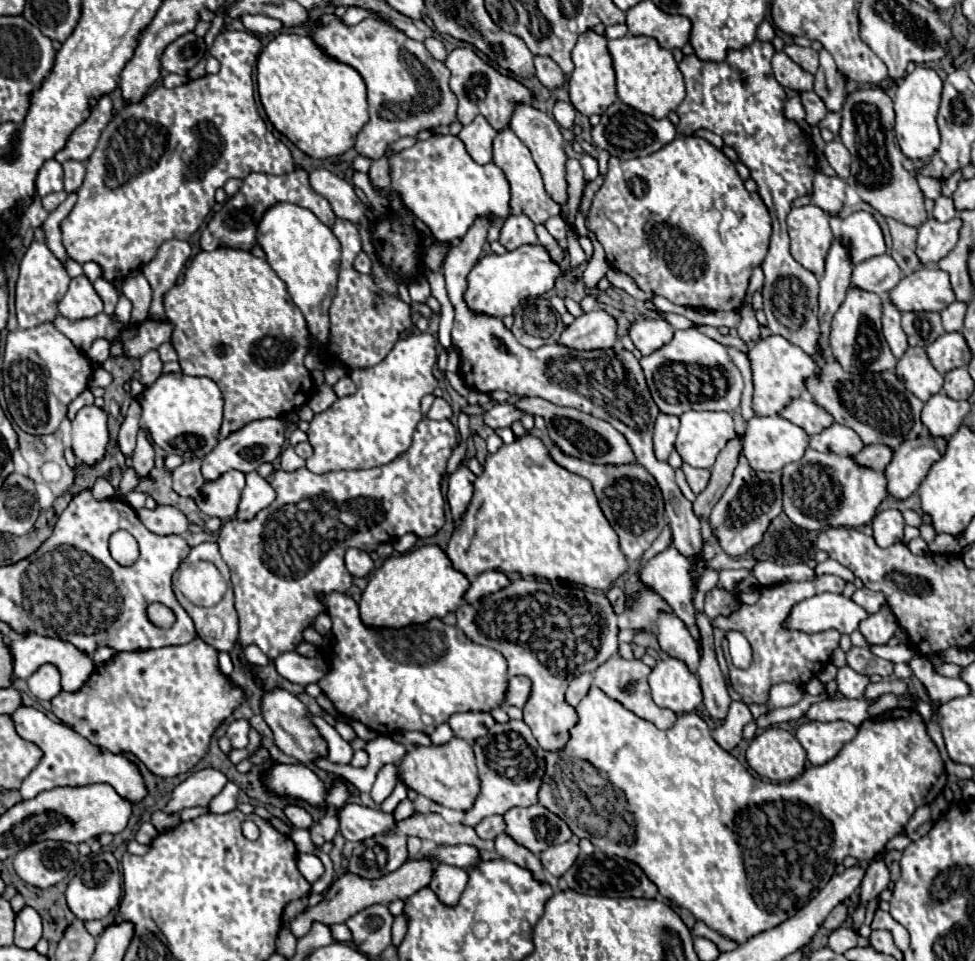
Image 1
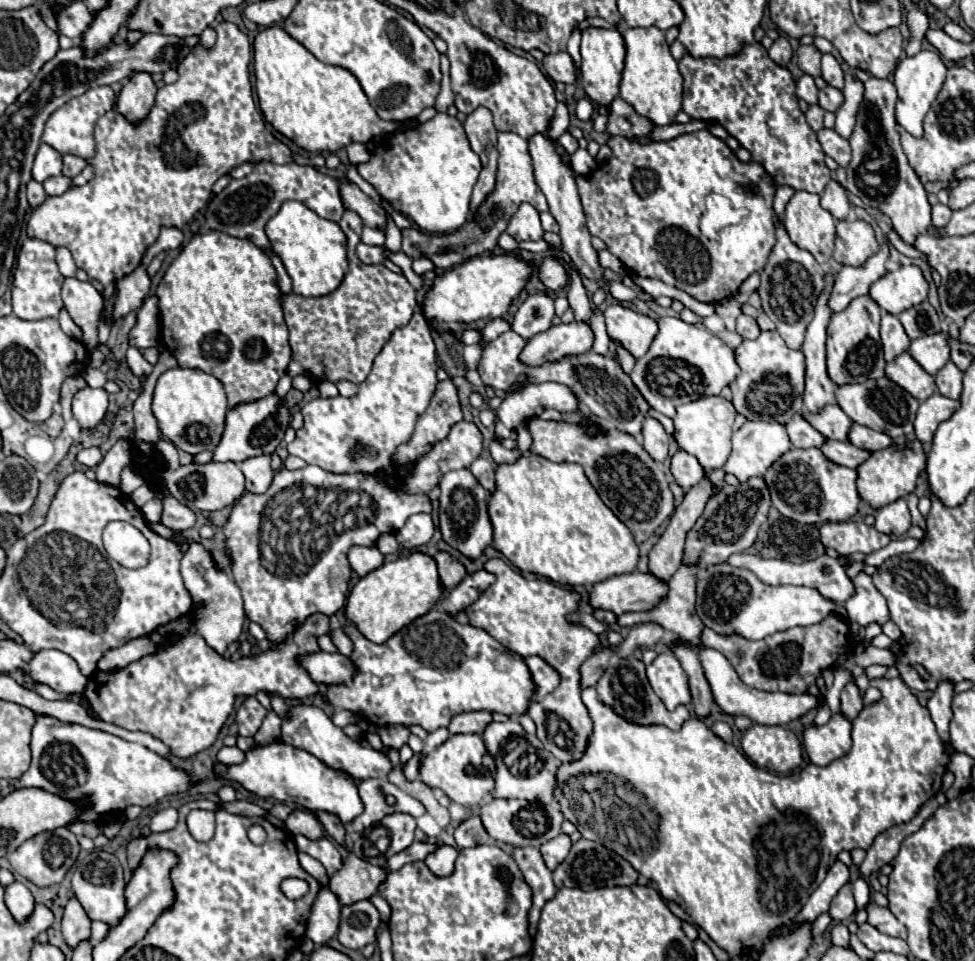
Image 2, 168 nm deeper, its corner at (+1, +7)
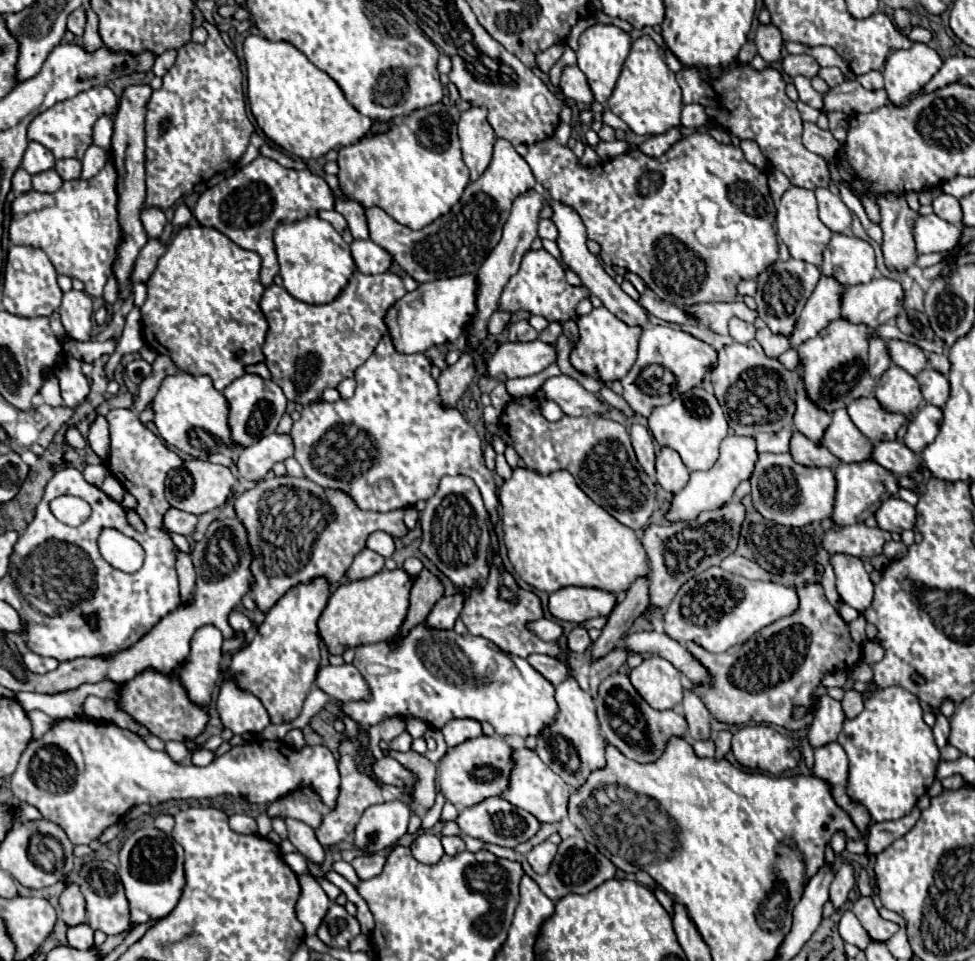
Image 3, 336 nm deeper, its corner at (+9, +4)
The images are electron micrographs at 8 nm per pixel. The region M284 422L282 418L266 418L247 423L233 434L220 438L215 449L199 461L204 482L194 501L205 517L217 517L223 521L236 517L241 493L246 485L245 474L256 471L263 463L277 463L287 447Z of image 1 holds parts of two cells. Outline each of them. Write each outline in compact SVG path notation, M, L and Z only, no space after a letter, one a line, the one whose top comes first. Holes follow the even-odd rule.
M282 418L258 419L247 423L245 427L241 427L238 431L233 431L233 434L220 438L215 449L199 461L204 481L215 481L227 471L237 470L246 474L256 471L263 463L277 463L284 448L287 447L284 422Z
M232 470L220 475L215 481L204 481L199 496L194 498L197 508L206 517L223 521L236 517L246 477L241 471Z

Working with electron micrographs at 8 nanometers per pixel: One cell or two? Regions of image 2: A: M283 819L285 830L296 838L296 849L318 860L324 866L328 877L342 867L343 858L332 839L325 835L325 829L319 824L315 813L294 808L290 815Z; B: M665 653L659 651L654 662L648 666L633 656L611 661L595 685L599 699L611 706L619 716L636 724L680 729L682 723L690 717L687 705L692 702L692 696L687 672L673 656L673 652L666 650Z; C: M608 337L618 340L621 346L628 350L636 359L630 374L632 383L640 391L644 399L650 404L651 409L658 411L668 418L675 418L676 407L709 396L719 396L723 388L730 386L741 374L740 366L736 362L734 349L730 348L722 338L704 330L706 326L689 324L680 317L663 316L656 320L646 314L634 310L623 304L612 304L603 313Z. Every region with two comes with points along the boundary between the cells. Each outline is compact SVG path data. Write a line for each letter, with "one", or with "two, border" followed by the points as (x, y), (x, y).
A: two, border (324, 835), (316, 839), (301, 836), (296, 838)
B: two, border (647, 666), (645, 668), (647, 680), (663, 705), (671, 710), (679, 704), (686, 705)
C: two, border (657, 321), (658, 329), (651, 344), (636, 359)

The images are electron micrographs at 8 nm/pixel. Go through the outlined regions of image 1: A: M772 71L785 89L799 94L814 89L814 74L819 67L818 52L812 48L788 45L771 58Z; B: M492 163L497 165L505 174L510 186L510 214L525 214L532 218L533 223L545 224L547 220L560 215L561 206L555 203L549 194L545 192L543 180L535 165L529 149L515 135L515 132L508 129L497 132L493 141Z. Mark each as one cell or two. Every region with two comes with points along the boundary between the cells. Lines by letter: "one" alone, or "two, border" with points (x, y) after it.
A: two, border (782, 51), (807, 72), (813, 74)
B: one

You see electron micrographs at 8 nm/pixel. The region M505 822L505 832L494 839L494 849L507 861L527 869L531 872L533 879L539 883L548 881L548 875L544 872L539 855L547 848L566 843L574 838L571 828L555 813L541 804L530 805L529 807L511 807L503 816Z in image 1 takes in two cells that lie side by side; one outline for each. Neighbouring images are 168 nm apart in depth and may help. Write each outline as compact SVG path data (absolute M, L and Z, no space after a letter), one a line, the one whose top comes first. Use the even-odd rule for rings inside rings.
M541 804L529 807L511 807L502 817L505 822L505 834L537 856L553 845L566 843L574 838L567 823Z
M505 832L494 839L494 845L494 849L497 850L496 852L502 859L511 861L511 863L527 869L527 871L531 872L533 879L536 879L539 883L548 881L548 875L544 872L544 867L542 867L539 856L527 850L521 844L515 843Z

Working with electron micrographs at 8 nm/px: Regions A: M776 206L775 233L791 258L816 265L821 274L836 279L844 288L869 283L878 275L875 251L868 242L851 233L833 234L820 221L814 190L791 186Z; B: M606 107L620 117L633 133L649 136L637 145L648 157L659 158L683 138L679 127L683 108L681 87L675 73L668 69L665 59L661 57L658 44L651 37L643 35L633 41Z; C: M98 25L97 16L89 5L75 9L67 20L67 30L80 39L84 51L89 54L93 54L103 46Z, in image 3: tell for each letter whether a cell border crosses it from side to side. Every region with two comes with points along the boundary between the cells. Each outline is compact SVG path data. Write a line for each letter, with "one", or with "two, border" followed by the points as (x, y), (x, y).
A: two, border (832, 233), (822, 252), (821, 267)
B: two, border (678, 126), (671, 126), (663, 132), (649, 136)
C: two, border (84, 8), (86, 26), (80, 38)

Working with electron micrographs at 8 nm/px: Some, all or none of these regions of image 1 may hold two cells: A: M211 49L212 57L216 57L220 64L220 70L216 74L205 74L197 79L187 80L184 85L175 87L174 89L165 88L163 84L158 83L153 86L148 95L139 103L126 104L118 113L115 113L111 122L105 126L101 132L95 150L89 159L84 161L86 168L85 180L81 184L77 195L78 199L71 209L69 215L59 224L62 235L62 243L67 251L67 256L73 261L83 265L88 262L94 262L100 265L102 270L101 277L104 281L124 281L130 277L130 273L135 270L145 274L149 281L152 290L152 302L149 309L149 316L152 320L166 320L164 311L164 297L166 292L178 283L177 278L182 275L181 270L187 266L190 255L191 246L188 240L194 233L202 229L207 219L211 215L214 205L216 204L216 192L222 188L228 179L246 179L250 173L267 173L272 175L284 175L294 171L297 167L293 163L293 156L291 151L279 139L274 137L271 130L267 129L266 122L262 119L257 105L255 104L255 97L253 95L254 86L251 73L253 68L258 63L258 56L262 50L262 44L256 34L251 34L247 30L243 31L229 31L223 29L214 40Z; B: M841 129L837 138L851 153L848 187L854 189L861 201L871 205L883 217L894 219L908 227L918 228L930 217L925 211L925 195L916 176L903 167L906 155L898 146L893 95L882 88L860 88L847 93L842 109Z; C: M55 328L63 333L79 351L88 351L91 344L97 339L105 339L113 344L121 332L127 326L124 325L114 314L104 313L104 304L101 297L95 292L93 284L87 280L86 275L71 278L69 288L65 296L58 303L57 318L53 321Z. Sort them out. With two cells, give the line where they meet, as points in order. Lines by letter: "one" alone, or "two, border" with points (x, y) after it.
A: two, border (187, 240), (182, 238), (169, 238), (165, 240), (148, 262), (139, 269)
B: one
C: two, border (103, 312), (78, 319), (58, 314)

